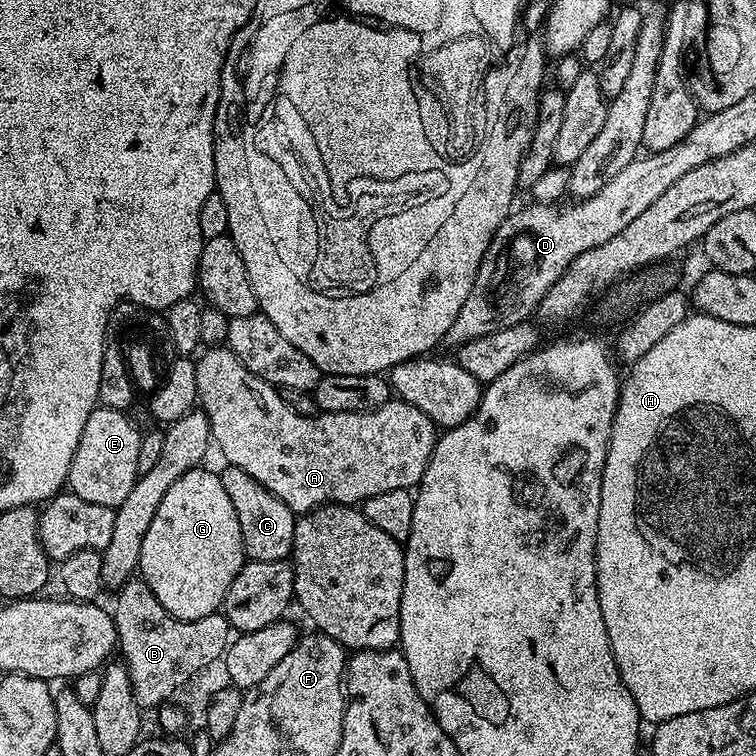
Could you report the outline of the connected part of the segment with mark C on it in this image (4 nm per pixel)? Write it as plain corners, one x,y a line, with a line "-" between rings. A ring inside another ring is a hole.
225,467
225,472
219,473
222,486
226,486
226,494
230,494
230,502
234,502
234,514
238,514
238,526
242,526
242,542
244,554
248,560
261,560
262,562
274,562
275,560
288,560
292,554
294,542
294,526
297,513
286,506
266,486
254,482
246,470

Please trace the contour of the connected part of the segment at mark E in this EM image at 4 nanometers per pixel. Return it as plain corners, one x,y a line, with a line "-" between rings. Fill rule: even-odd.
97,406
86,418
86,427
82,429
82,438
78,438
78,450
70,462
70,474
67,487
78,498
94,502
94,506
117,508
126,494
136,484
138,470
138,450
142,433
130,424
125,411

